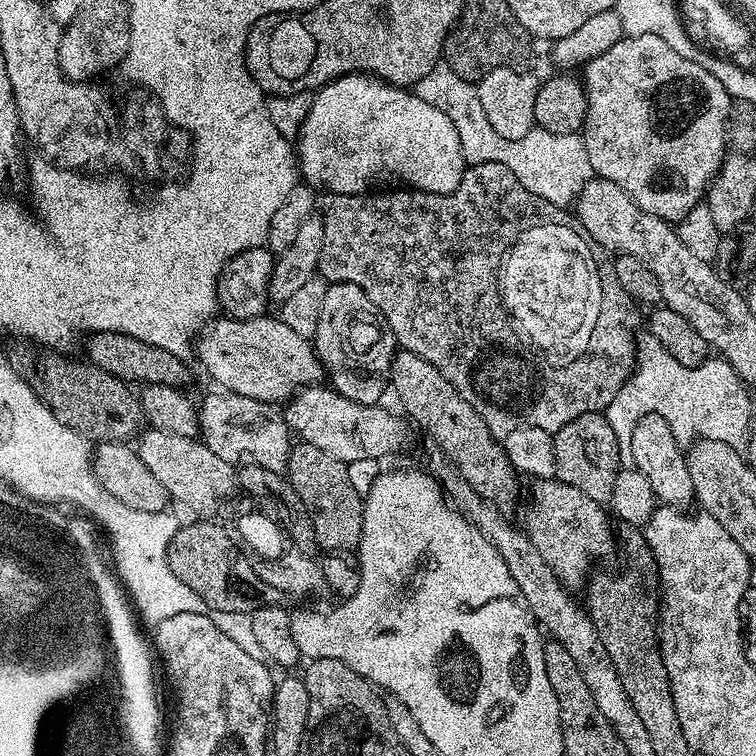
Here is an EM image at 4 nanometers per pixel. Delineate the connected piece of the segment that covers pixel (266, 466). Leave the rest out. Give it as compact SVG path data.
M227 390L215 391L198 404L202 443L214 450L214 454L218 454L218 458L227 464L253 464L262 466L262 470L283 473L288 467L290 429L281 413L273 405L263 404L261 400L246 398Z

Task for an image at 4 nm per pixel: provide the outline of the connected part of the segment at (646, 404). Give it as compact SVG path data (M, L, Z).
M644 334L636 341L636 366L632 370L632 375L618 390L614 402L606 410L610 430L614 430L614 438L618 438L618 446L622 450L627 450L630 446L630 438L634 434L634 426L643 416L658 414L670 426L670 434L674 434L676 445L681 450L687 450L696 443L697 440L717 440L726 442L730 447L737 450L744 450L748 447L748 427L754 418L752 404L748 401L749 389L744 387L743 382L738 378L738 374L723 358L710 358L702 366L691 368L682 366L675 358L670 358L666 350L662 350L658 338Z

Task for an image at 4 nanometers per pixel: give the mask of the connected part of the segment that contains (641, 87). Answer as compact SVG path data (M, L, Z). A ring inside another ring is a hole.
M654 34L625 35L624 39L614 42L614 46L610 46L610 50L606 50L606 54L598 54L598 58L583 65L582 79L588 99L582 135L592 163L593 173L599 179L609 180L622 186L622 190L626 190L626 194L630 194L630 198L635 204L642 210L646 210L646 214L654 214L669 222L683 220L691 208L696 207L705 199L709 184L712 183L712 179L716 177L724 162L728 144L728 118L732 115L734 103L732 97L728 95L726 86L722 86L722 82L718 82L718 78L714 78L714 74L710 74L710 70L702 70L702 66L698 66L698 62L690 62L690 58L682 58L682 54L678 54L678 50L674 50L670 46L670 42L662 42L662 38L658 38Z

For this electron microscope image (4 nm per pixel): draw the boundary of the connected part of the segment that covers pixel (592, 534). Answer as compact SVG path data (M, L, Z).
M555 478L533 479L529 484L532 485L526 488L528 505L524 508L522 531L565 588L583 589L593 571L592 563L606 559L618 548L614 528L612 532L612 524L608 521L609 509L601 501L582 494L582 490Z

